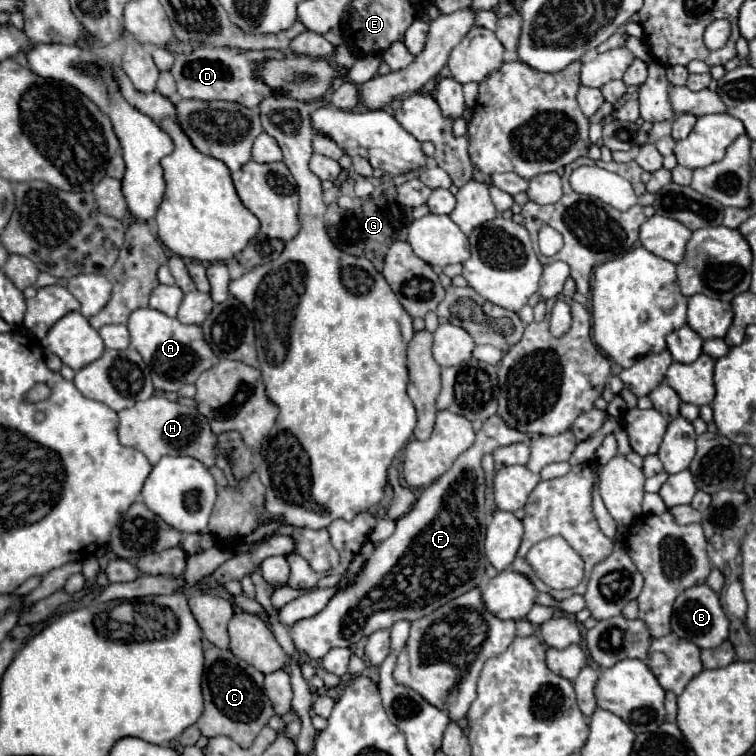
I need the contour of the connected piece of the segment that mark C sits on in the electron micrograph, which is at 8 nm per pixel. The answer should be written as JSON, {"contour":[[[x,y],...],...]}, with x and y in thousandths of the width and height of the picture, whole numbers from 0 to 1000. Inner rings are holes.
{"contour":[[[275,847],[267,849],[270,870],[272,870],[272,889],[270,889],[270,942],[262,950],[259,960],[272,976],[283,974],[304,974],[317,989],[328,989],[341,968],[354,958],[362,947],[362,937],[349,918],[349,892],[341,889],[336,881],[325,878],[320,870],[310,868],[304,860],[286,857]]]}

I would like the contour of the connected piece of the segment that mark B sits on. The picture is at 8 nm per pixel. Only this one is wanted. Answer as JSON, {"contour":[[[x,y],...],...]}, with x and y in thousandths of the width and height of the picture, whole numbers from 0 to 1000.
{"contour":[[[921,772],[921,775],[910,778],[907,783],[902,783],[897,788],[897,794],[892,796],[892,812],[889,812],[886,831],[894,841],[918,849],[926,857],[947,857],[950,852],[955,852],[963,844],[966,820],[960,817],[958,807],[952,802],[952,788],[937,772]]]}

